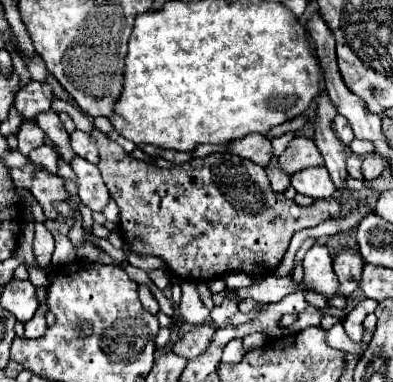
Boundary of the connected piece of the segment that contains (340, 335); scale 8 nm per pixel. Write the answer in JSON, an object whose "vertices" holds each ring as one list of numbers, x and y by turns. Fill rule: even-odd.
{"vertices":[[336,323,328,333,326,333,326,341,332,349,338,349,338,351,348,351,348,353,358,353,362,349,360,343,352,343,342,327,342,323]]}

